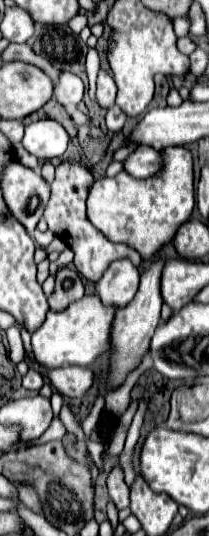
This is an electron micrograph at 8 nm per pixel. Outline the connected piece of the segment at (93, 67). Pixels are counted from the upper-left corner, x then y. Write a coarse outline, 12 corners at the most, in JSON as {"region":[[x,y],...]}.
{"region":[[88,48],[85,68],[88,94],[95,100],[100,57],[96,48]]}

